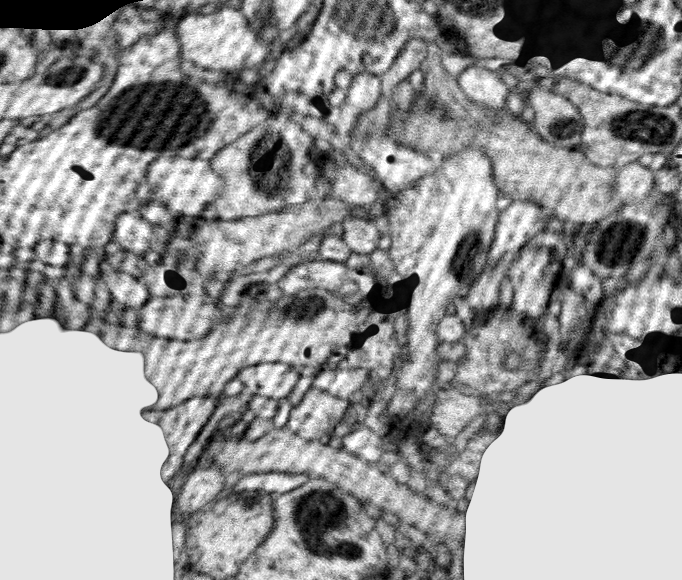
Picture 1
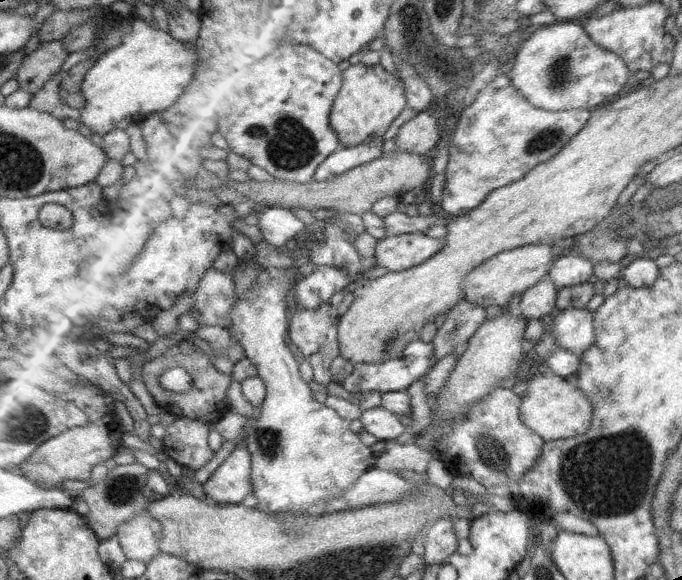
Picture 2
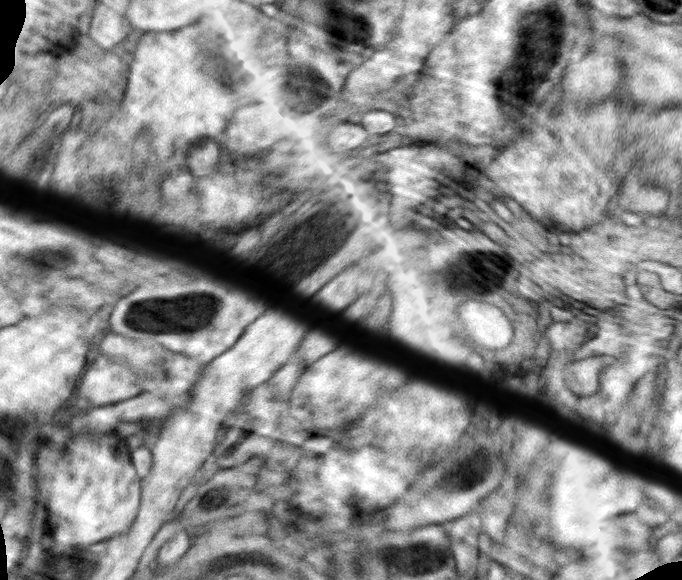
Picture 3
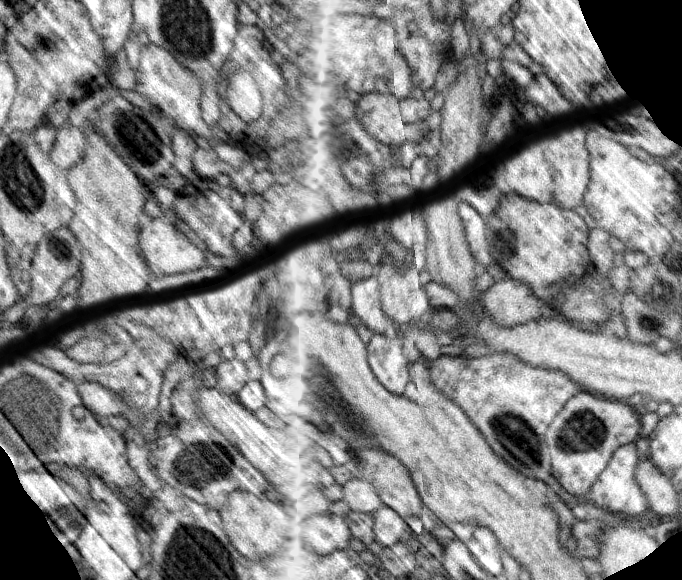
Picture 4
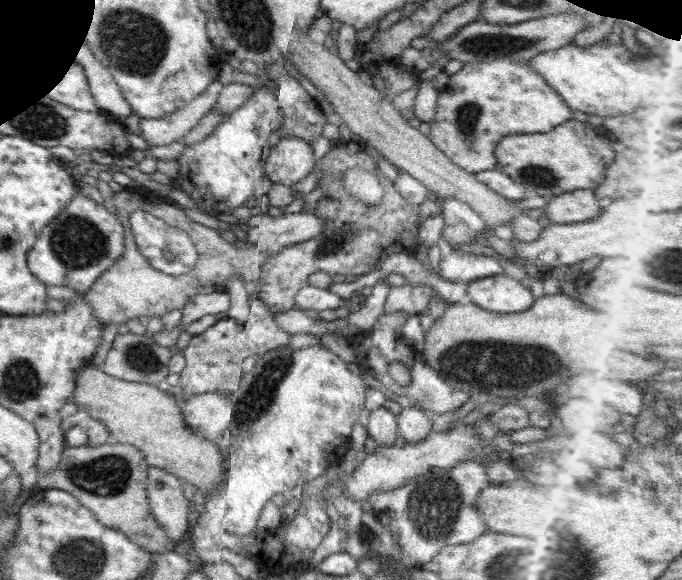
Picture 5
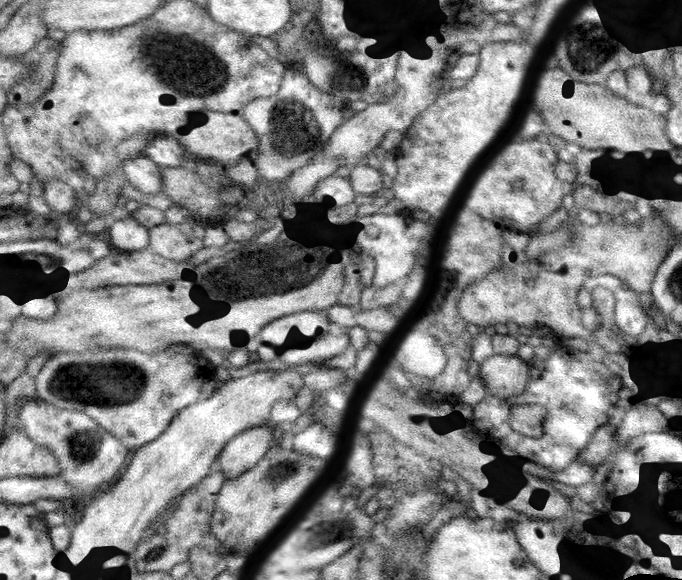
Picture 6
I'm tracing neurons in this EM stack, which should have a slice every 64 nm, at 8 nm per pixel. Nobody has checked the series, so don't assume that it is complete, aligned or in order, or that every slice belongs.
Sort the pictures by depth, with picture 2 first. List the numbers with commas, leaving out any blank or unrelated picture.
2, 1, 4, 5, 6, 3

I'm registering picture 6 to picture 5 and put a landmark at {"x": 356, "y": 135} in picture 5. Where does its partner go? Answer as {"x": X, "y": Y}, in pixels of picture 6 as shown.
{"x": 431, "y": 406}

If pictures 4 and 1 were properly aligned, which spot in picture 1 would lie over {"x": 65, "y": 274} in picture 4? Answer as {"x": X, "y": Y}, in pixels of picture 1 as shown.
{"x": 544, "y": 123}

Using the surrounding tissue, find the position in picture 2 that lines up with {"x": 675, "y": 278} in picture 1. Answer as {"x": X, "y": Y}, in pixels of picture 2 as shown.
{"x": 63, "y": 478}

